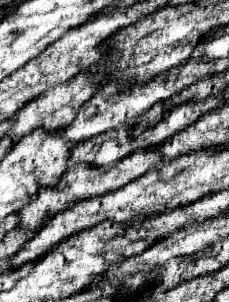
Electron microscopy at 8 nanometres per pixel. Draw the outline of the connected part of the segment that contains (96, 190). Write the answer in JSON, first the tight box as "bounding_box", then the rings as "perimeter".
{"bounding_box":[18,150,154,232],"perimeter":[[[138,150],[138,152],[130,154],[130,156],[126,156],[122,162],[118,162],[114,168],[110,168],[106,172],[93,172],[94,168],[90,164],[86,164],[86,162],[71,166],[62,174],[58,184],[51,188],[40,188],[38,196],[18,212],[18,226],[24,228],[24,230],[38,232],[54,214],[68,210],[76,202],[82,202],[82,200],[88,200],[88,198],[102,196],[106,192],[118,190],[120,186],[126,186],[134,178],[140,178],[142,174],[146,174],[150,168],[154,168],[154,154],[146,154],[144,150]]]}

